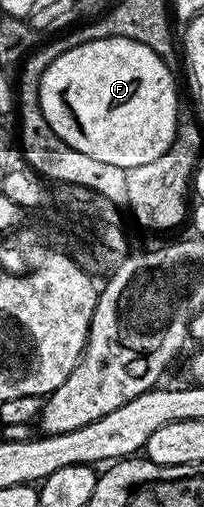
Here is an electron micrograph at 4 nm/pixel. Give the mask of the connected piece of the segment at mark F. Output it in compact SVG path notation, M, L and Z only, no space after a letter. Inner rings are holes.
M126 38L91 40L87 44L79 44L67 52L63 52L55 60L51 60L51 64L43 72L39 84L39 104L43 108L43 116L47 116L47 124L51 124L53 131L63 140L67 140L67 144L71 144L71 148L75 148L87 156L95 156L95 160L114 167L118 171L127 172L131 168L151 164L151 160L159 160L159 156L163 156L167 152L167 148L171 148L171 144L177 138L177 115L179 113L177 82L169 70L172 70L170 63L164 62L159 55L151 52L151 48L147 44L139 44L135 40L127 40Z

